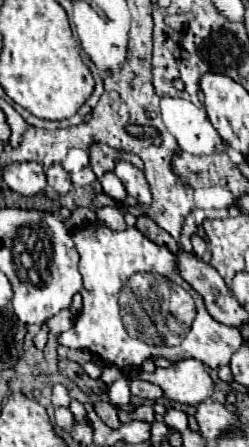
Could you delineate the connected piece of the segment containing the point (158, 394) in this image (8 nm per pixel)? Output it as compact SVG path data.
M147 381L131 383L131 393L141 397L141 399L147 399L147 401L163 399L163 389L159 385L153 385L153 383L147 383Z

